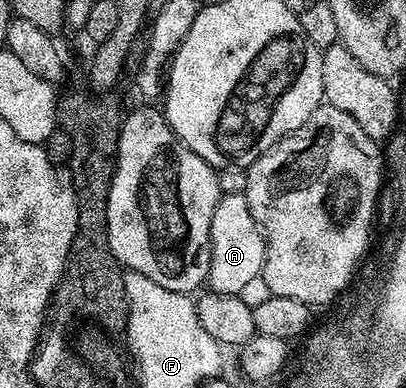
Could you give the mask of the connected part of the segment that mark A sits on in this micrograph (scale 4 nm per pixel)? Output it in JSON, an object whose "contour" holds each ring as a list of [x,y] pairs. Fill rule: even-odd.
{"contour":[[[223,194],[212,213],[210,246],[208,248],[210,268],[204,277],[210,283],[209,290],[215,295],[237,295],[248,281],[259,278],[266,260],[266,241],[258,229],[258,223],[248,209],[245,194]]]}

